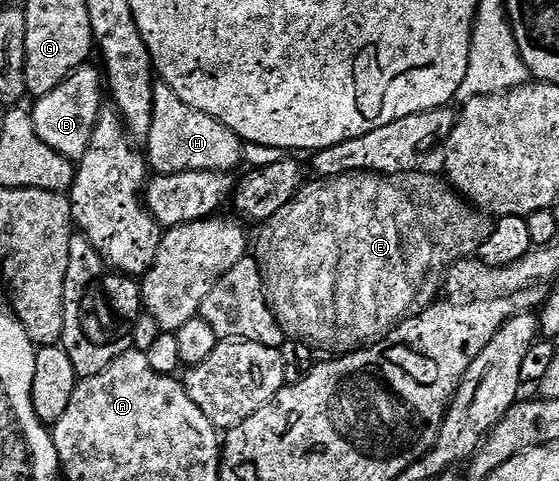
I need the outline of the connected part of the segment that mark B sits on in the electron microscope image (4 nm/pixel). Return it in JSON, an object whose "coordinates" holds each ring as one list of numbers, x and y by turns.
{"coordinates":[[92,64,79,66,61,86,43,95,36,107,31,107,30,117,36,125,36,134,54,152,62,156,79,160,83,158,92,143,92,134,96,131,96,121,100,119,100,74]]}

